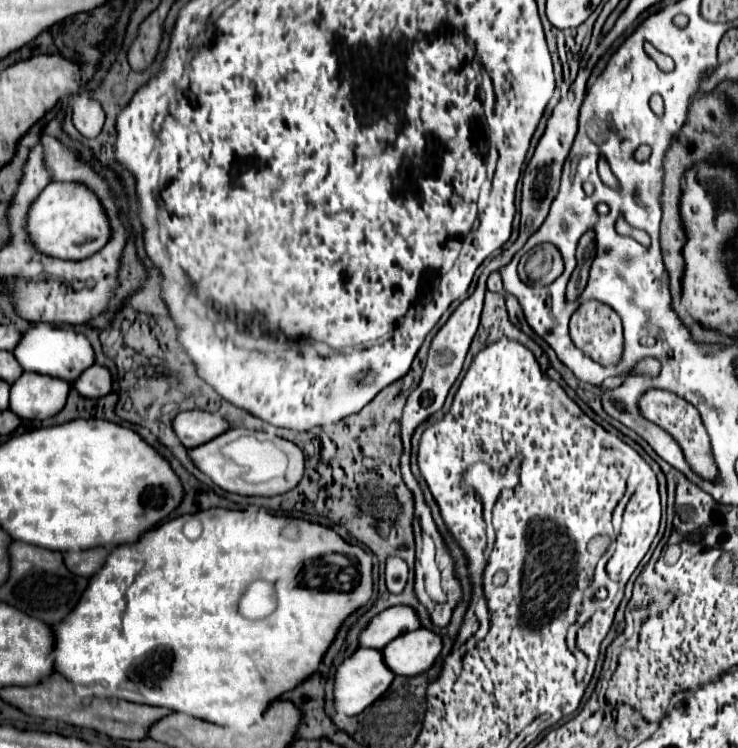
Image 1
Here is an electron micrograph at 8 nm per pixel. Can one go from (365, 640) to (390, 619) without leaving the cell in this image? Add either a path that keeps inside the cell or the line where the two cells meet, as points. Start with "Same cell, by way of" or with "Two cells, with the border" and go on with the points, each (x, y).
Same cell, by way of (377, 628)

